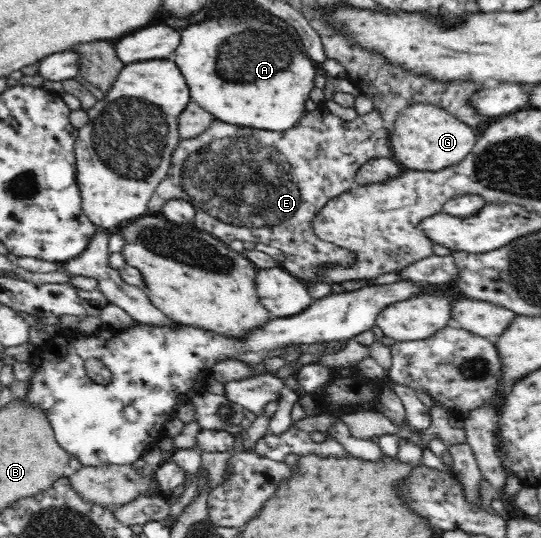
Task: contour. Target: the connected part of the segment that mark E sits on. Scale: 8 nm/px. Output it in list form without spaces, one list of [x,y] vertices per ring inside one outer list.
[[[323,104],[316,112],[304,113],[294,129],[283,132],[256,133],[256,129],[240,129],[224,121],[212,121],[200,135],[181,139],[176,144],[164,179],[149,197],[148,213],[158,214],[168,199],[190,201],[196,207],[192,224],[197,229],[211,233],[224,243],[239,239],[280,249],[283,253],[281,266],[285,270],[307,284],[316,284],[322,281],[324,269],[354,265],[356,254],[344,246],[322,240],[314,232],[312,221],[328,201],[356,186],[355,175],[366,161],[393,157],[390,132],[375,109],[351,121],[344,121]]]

